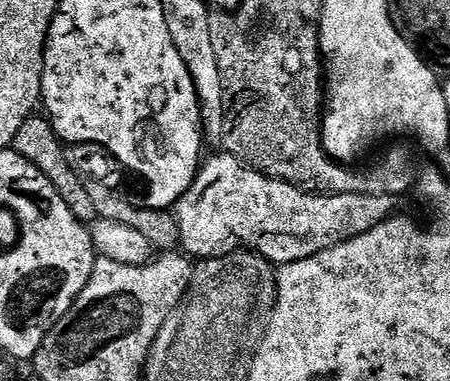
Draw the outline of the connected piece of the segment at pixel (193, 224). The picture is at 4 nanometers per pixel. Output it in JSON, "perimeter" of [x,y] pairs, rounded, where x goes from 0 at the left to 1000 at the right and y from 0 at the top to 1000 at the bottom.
{"perimeter":[[[487,402],[447,433],[431,483],[396,522],[387,543],[400,612],[398,643],[407,664],[429,680],[451,682],[527,661],[558,661],[589,677],[600,693],[660,688],[787,630],[822,609],[822,598],[840,598],[840,588],[873,570],[876,525],[867,514],[716,509],[669,499],[664,488],[649,488],[616,467],[593,467],[553,436],[542,436],[518,404]]]}

